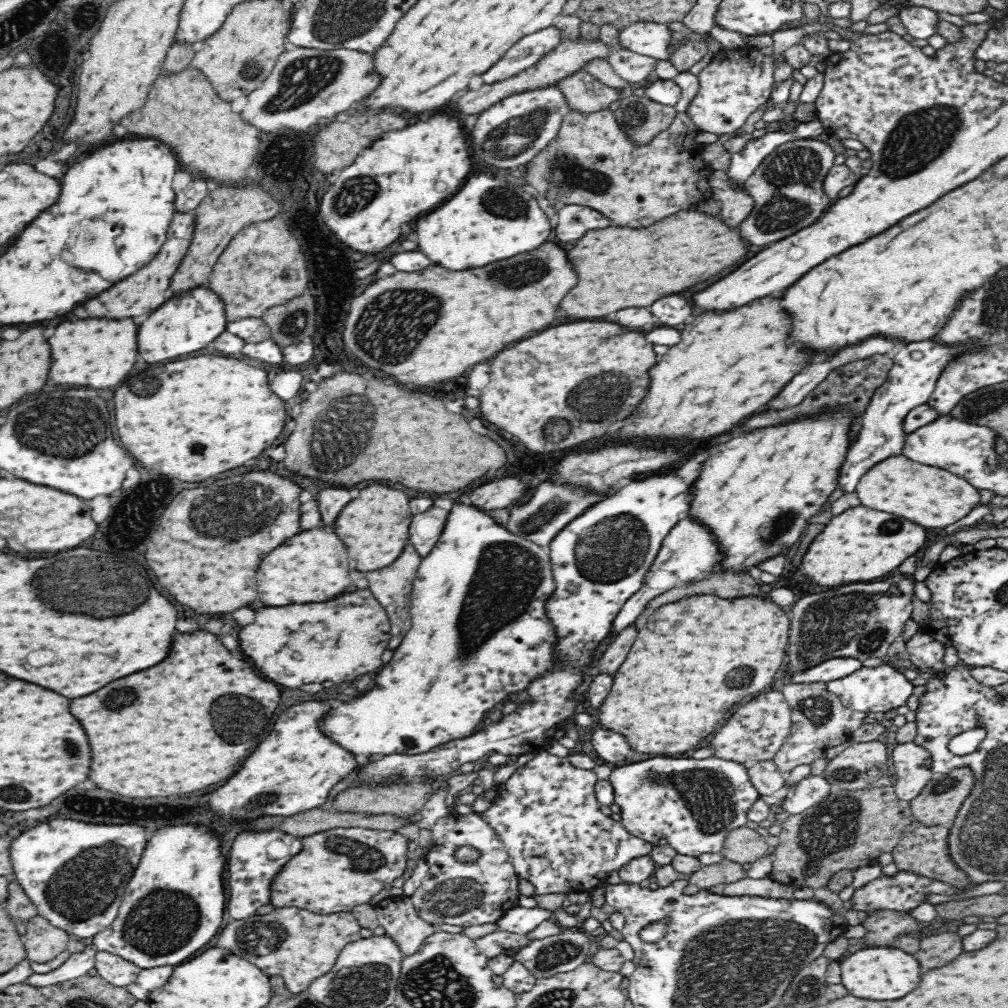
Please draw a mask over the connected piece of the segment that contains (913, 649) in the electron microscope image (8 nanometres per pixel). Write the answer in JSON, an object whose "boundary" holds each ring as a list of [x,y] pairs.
{"boundary":[[[920,630],[906,643],[913,668],[925,672],[930,671],[934,664],[941,665],[945,647],[944,644]]]}

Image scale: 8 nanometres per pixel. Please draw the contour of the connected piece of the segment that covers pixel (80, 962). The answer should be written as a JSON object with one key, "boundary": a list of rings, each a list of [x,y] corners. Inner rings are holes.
{"boundary":[[[87,941],[86,947],[82,952],[71,954],[66,959],[66,962],[56,970],[52,970],[48,974],[32,973],[27,982],[32,986],[48,986],[48,984],[58,984],[58,982],[80,978],[88,974],[88,970],[92,970],[95,967],[95,956],[98,952],[94,944]]]}

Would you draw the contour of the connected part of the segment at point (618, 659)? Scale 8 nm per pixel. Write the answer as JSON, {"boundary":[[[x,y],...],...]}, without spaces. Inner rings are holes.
{"boundary":[[[626,626],[615,635],[614,640],[608,644],[608,648],[604,650],[604,654],[600,658],[601,663],[598,664],[600,673],[614,674],[620,668],[620,664],[626,660],[628,652],[630,652],[636,636],[638,636],[638,630],[634,626]]]}

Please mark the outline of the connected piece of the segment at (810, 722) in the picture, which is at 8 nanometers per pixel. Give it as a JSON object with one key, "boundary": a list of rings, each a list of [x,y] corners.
{"boundary":[[[824,682],[789,683],[783,687],[782,694],[791,708],[792,726],[790,734],[771,760],[776,768],[786,776],[800,764],[812,764],[816,758],[825,756],[826,750],[846,742],[852,732],[860,728],[866,713],[846,708],[840,697],[827,689]]]}

